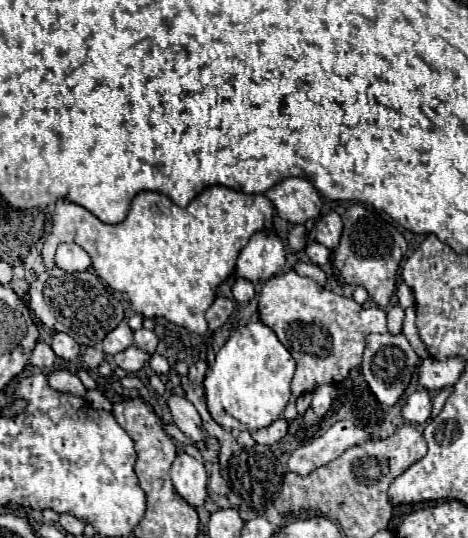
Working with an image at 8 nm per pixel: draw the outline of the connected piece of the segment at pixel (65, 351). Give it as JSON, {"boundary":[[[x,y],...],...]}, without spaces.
{"boundary":[[[54,334],[52,338],[52,350],[56,352],[56,356],[64,358],[64,360],[76,360],[80,356],[80,346],[74,338],[70,338],[68,334]]]}

